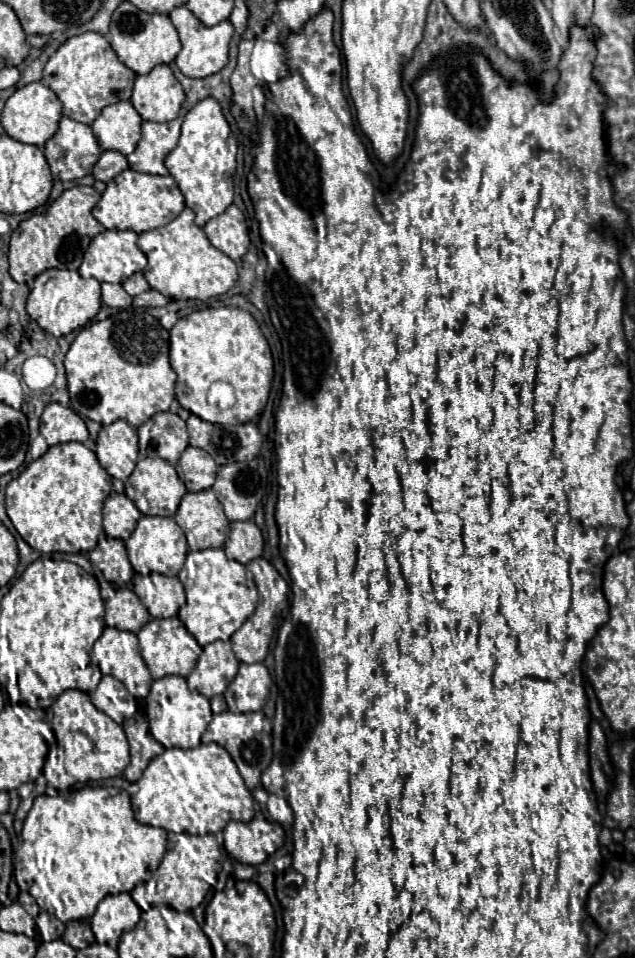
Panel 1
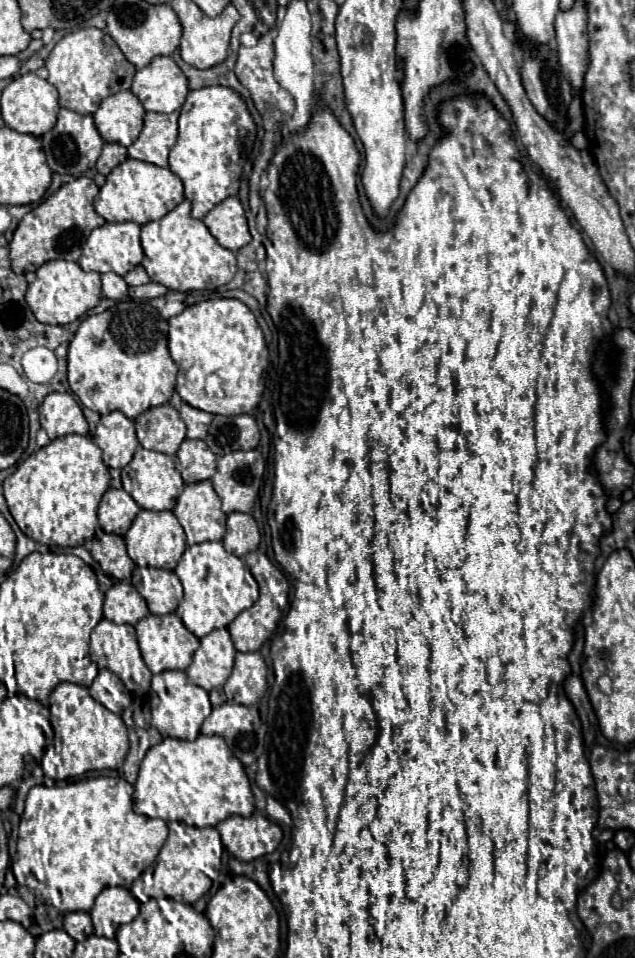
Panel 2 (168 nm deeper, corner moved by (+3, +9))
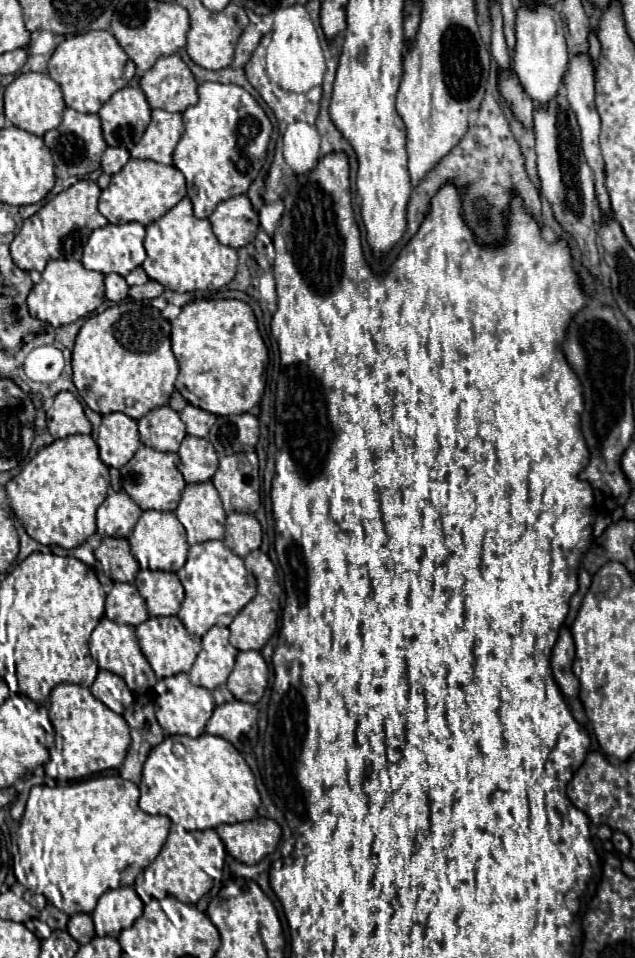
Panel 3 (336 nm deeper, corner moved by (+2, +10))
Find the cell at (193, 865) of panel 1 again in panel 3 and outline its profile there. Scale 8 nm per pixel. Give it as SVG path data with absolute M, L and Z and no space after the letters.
M171 825L167 843L157 859L138 875L134 888L144 904L166 896L175 897L181 903L197 903L211 889L213 881L221 881L224 861L225 845L215 829L185 831L181 825Z

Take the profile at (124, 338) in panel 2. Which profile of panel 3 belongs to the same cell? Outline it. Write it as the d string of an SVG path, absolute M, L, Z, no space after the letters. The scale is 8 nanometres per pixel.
M125 301L119 305L113 305L105 309L99 315L91 315L83 327L79 329L79 335L75 339L75 349L73 349L73 383L87 403L89 409L107 415L121 411L131 419L141 419L149 411L167 405L173 391L175 391L175 379L179 373L177 359L171 351L171 341L169 341L169 331L171 325L169 321L159 313L159 309L141 303L141 301Z

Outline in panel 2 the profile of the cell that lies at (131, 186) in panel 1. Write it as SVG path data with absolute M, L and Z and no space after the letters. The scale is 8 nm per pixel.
M128 158L106 176L106 184L100 188L94 200L94 208L106 222L130 220L136 224L148 224L152 220L160 220L162 216L166 216L182 200L184 200L182 180L174 172L170 172L168 168L160 168L156 164Z

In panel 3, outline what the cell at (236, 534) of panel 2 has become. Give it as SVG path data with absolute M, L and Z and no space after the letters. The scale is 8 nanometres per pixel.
M231 513L227 517L227 529L223 543L239 557L259 549L261 545L261 525L249 513Z

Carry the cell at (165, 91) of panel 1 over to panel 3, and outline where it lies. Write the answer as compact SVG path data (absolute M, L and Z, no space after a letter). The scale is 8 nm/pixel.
M161 57L143 77L141 91L151 109L185 111L197 103L197 83L189 67L177 57Z

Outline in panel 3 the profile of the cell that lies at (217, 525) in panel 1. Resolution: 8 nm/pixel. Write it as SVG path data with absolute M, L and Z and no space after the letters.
M211 481L187 485L175 515L187 529L189 545L223 539L225 535L227 515Z

